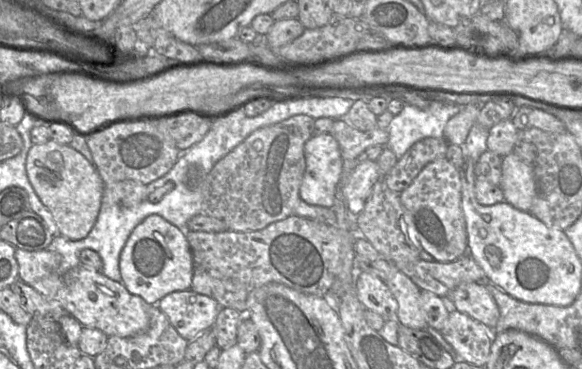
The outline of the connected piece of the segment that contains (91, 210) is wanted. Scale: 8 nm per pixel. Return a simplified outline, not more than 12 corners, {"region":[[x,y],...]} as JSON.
{"region":[[33,144],[28,179],[59,234],[96,223],[105,184],[69,144]]}

